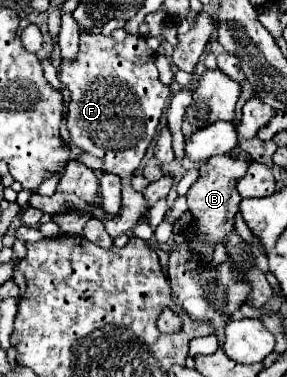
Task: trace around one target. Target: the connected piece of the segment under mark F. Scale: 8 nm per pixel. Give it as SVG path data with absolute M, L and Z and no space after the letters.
M81 35L79 55L75 61L61 63L61 83L71 91L71 105L69 105L69 119L67 129L71 133L73 143L83 151L103 161L103 171L115 173L123 179L123 207L121 215L107 221L107 233L117 239L119 235L127 233L133 225L137 225L145 213L145 199L139 191L135 191L129 183L133 171L139 167L151 139L155 137L161 113L171 97L171 87L159 81L159 71L155 67L155 53L147 47L143 37L129 35L123 43L115 43L111 37L103 35Z

